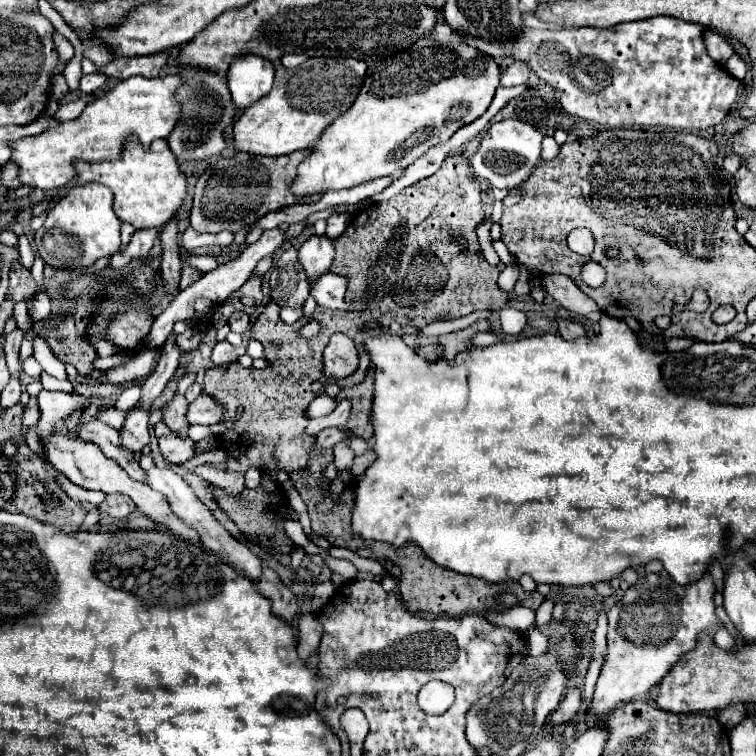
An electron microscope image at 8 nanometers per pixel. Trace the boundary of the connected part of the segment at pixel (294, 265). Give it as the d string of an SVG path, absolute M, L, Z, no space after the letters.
M294 247L286 249L280 255L272 273L274 273L274 275L270 275L270 297L272 297L272 301L276 301L278 307L302 309L304 301L308 299L310 285L306 281L306 273L298 261Z

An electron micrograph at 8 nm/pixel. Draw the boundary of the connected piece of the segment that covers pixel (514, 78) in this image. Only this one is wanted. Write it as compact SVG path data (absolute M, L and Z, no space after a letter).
M514 61L506 71L502 71L500 75L500 85L502 87L514 87L514 85L522 85L528 81L528 65L524 61Z

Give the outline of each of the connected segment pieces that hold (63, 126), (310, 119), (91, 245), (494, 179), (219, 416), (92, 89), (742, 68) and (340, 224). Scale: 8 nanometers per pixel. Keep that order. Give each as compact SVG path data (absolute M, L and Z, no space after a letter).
M180 75L166 77L132 77L116 83L116 87L102 99L86 105L82 115L74 121L64 121L50 127L42 135L24 137L12 143L12 161L22 165L20 181L34 185L38 189L58 189L64 187L74 175L76 161L112 161L120 159L126 141L134 135L144 149L150 149L154 139L168 139L170 131L180 121L180 101L176 99L178 87L184 85Z
M312 57L294 69L280 67L276 71L272 91L260 99L260 103L246 107L236 119L234 151L280 157L314 147L322 131L354 103L364 75L364 61L342 57Z
M98 183L74 187L48 213L44 225L34 233L34 245L44 263L54 269L86 269L100 257L120 251L120 219L112 209L112 191Z
M504 119L500 123L490 125L476 155L470 159L474 175L486 179L492 187L498 189L506 189L506 191L518 189L528 179L532 169L540 163L542 139L544 135L536 127L518 119Z
M200 395L194 403L190 403L188 409L188 421L194 425L218 425L224 419L224 405L218 403L216 399L212 399L210 395Z
M90 73L90 75L82 75L80 79L80 93L96 93L100 91L102 87L106 87L106 75L100 75L100 73Z
M734 55L734 57L728 61L726 69L728 69L728 73L732 73L732 75L734 75L738 81L742 81L742 79L746 77L746 71L748 71L740 55Z
M332 215L328 221L326 221L326 235L328 239L338 239L344 231L346 231L346 225L348 225L348 215Z

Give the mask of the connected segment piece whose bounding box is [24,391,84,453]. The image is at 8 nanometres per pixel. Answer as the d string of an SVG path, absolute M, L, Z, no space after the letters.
M42 391L38 395L38 407L42 411L40 419L28 429L24 435L24 443L34 451L42 451L42 439L44 435L52 433L58 421L68 417L76 409L84 409L82 399L72 393L62 393L62 391Z

